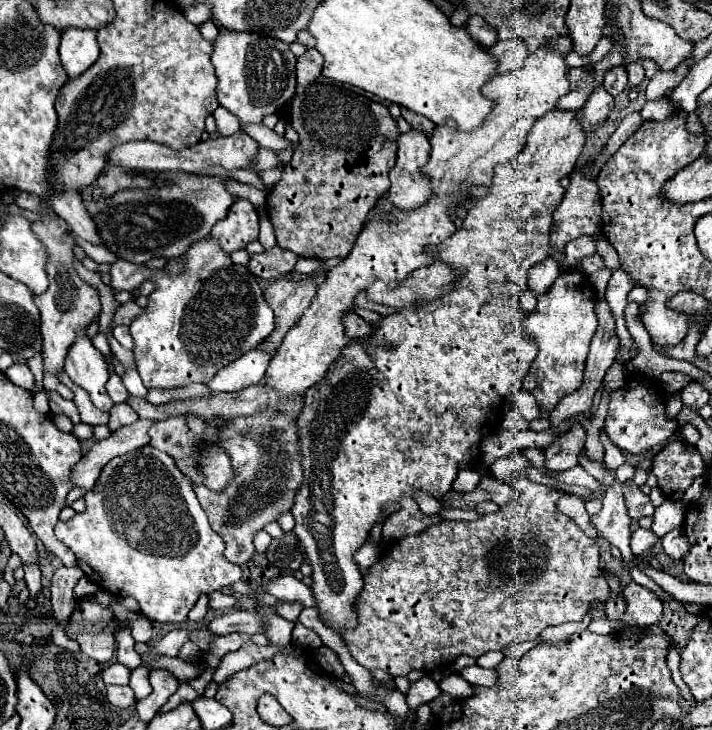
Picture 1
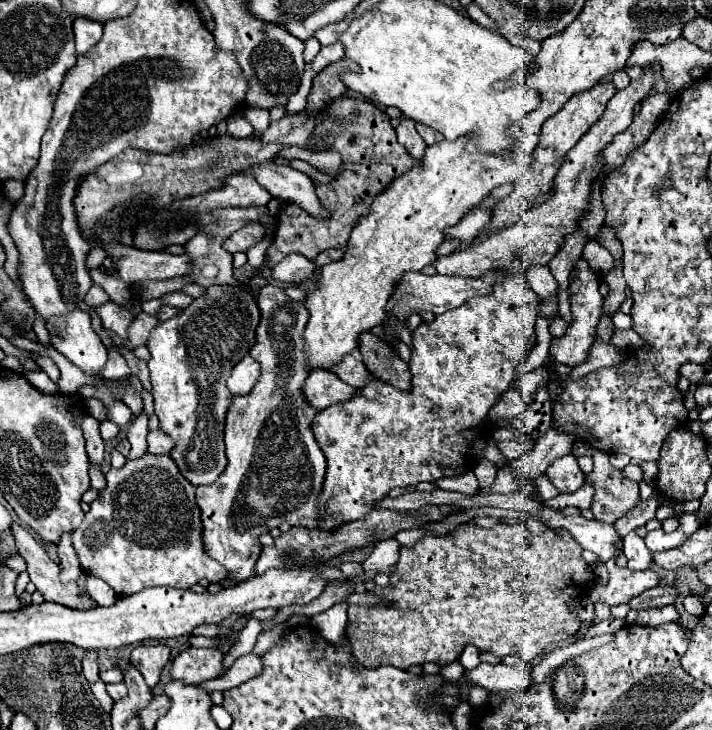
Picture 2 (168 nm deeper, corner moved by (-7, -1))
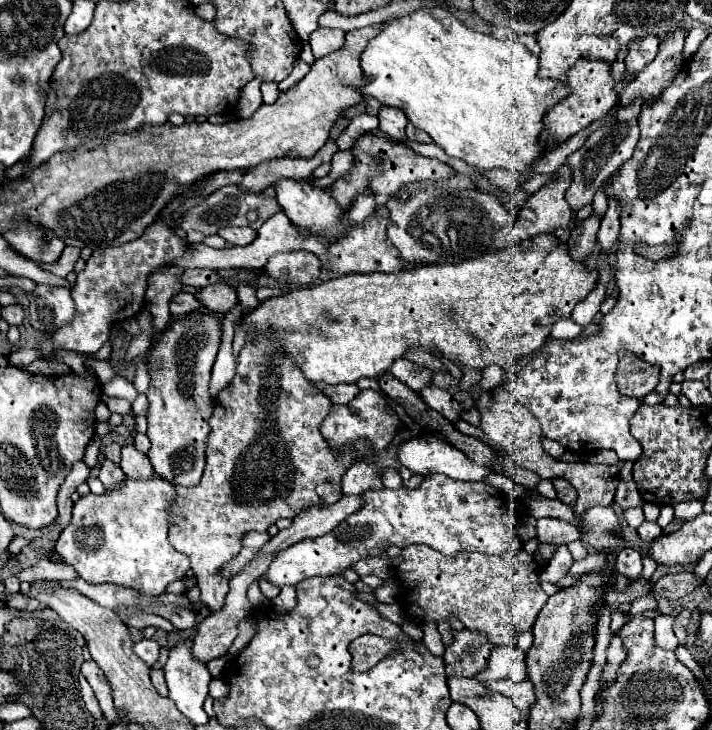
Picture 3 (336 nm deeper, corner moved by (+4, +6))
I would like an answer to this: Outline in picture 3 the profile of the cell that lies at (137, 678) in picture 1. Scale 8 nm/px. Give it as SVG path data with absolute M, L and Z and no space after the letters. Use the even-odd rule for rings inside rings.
M139 640L133 646L133 652L137 654L137 658L141 658L147 666L153 666L159 658L159 644L155 640Z

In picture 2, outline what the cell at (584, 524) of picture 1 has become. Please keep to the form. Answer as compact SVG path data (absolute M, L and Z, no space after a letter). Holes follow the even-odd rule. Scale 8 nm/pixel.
M546 474L541 475L536 480L536 485L539 492L539 497L542 501L549 500L554 498L559 494L558 490L554 487L554 485L550 482Z

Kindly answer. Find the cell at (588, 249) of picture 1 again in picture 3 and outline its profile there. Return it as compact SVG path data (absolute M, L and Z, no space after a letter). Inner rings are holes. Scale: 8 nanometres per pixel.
M637 100L635 104L627 106L627 108L619 108L617 112L617 120L613 124L605 124L603 128L599 128L597 132L593 132L585 144L573 152L567 162L573 168L573 182L569 186L569 190L565 192L565 200L569 202L569 206L573 208L573 212L581 210L583 206L593 202L593 196L597 192L597 188L625 162L631 158L633 148L639 140L639 126L637 126L637 118L641 112L641 100Z

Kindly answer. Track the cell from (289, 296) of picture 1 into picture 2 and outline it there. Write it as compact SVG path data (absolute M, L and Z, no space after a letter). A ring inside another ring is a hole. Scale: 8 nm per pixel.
M266 285L260 289L260 297L258 297L258 309L260 309L260 325L256 329L256 343L254 347L250 349L250 355L260 363L262 367L262 373L260 373L260 379L256 381L254 389L248 393L248 395L242 395L242 397L234 397L234 403L226 415L226 429L224 429L224 441L226 441L226 457L228 457L228 465L226 469L222 471L222 475L216 479L216 483L212 485L206 485L206 487L196 487L196 503L200 507L200 517L202 517L202 543L204 543L204 551L208 557L216 559L228 573L228 577L236 583L252 577L252 567L256 565L256 559L260 557L260 551L262 551L262 545L258 541L258 537L262 533L268 533L270 529L278 527L280 523L290 523L292 527L306 527L306 529L318 529L318 521L322 519L320 511L318 511L318 497L322 493L322 485L324 485L324 475L326 475L326 457L320 449L320 445L316 443L314 439L314 433L312 433L312 423L314 423L314 417L320 413L320 409L312 407L306 403L304 399L304 393L302 393L302 387L304 387L304 381L306 377L310 375L310 365L308 365L308 359L306 359L306 353L304 353L304 327L308 323L308 311L306 307L302 307L302 303L290 299L288 295L282 293L280 287L274 287L274 285Z

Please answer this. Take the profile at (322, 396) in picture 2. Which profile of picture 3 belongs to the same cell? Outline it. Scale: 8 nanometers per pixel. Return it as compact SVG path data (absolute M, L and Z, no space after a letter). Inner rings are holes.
M317 384L317 390L325 392L327 398L333 402L333 404L347 404L351 402L357 394L359 394L359 388L357 384L337 384L337 386L329 386L329 384Z

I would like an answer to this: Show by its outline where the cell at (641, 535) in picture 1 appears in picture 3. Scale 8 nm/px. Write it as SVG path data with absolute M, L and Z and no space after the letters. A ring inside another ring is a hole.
M643 522L637 528L637 532L639 532L639 538L645 540L645 542L651 542L651 540L655 540L655 538L659 538L663 534L663 530L661 530L661 526L657 522Z

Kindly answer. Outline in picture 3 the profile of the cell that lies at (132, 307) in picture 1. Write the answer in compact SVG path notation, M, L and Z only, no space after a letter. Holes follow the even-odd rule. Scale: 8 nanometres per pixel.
M179 292L171 298L169 302L169 308L171 308L171 314L173 316L179 316L179 314L187 314L187 312L193 312L195 308L199 308L199 302L195 300L193 294L189 292Z

